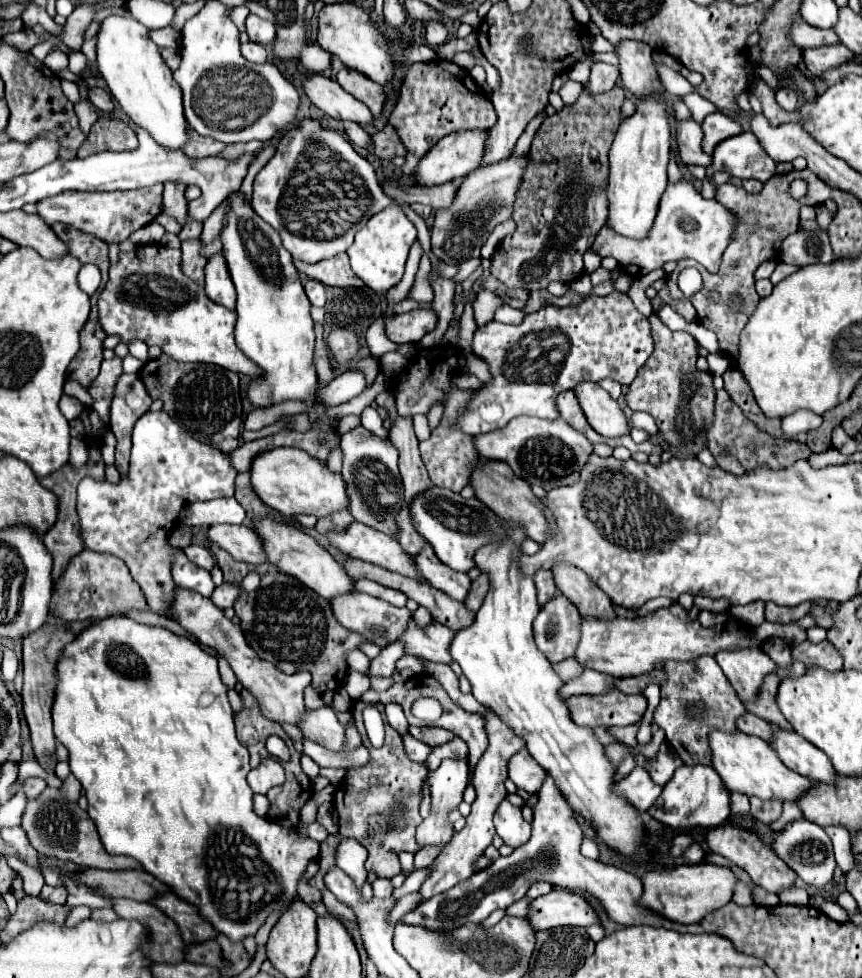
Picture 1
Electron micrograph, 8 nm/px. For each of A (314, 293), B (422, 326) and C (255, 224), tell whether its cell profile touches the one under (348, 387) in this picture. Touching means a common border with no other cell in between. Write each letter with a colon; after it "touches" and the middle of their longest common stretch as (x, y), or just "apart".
A: apart
B: apart
C: touches (313, 397)

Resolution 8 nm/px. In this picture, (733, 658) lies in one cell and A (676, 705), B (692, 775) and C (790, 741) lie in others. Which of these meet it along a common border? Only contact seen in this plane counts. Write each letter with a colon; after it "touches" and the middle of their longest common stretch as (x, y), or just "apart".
A: touches (728, 680)
B: apart
C: apart

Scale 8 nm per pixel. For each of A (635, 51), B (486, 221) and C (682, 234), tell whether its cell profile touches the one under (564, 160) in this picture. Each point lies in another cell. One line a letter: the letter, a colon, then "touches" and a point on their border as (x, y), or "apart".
A: touches (623, 88)
B: touches (519, 186)
C: touches (596, 235)

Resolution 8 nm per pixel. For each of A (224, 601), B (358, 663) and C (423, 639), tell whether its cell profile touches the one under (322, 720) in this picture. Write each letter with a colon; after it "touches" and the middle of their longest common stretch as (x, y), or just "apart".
A: apart
B: apart
C: apart

